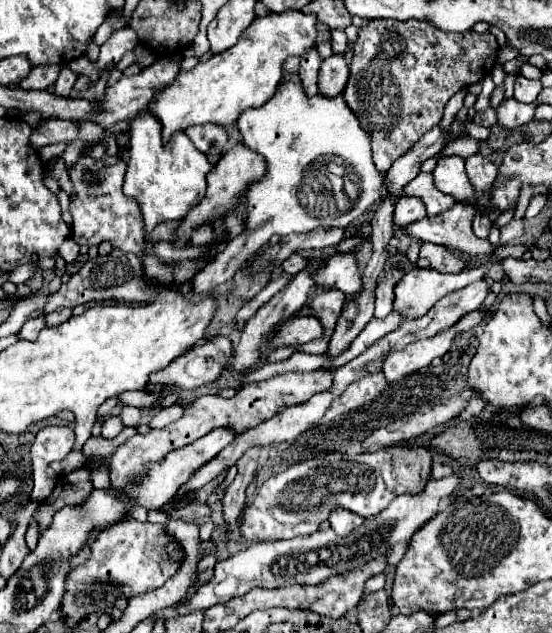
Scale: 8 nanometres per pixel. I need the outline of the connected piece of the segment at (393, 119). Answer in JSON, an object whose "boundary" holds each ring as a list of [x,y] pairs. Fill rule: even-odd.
{"boundary":[[[372,19],[360,27],[344,99],[362,129],[372,135],[372,157],[378,171],[388,171],[400,155],[406,155],[442,121],[444,107],[454,93],[484,79],[484,65],[490,55],[494,67],[498,43],[492,33],[450,35],[416,19],[402,23]]]}

